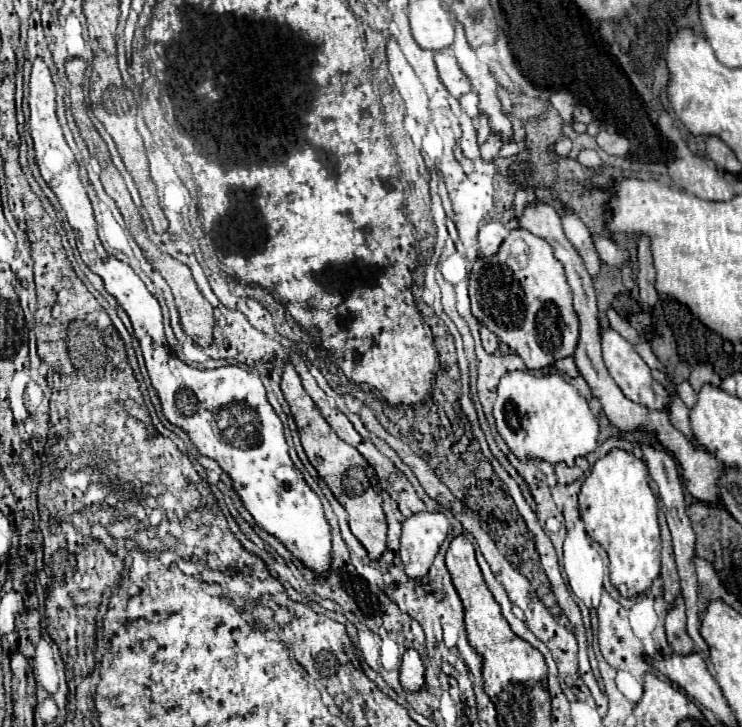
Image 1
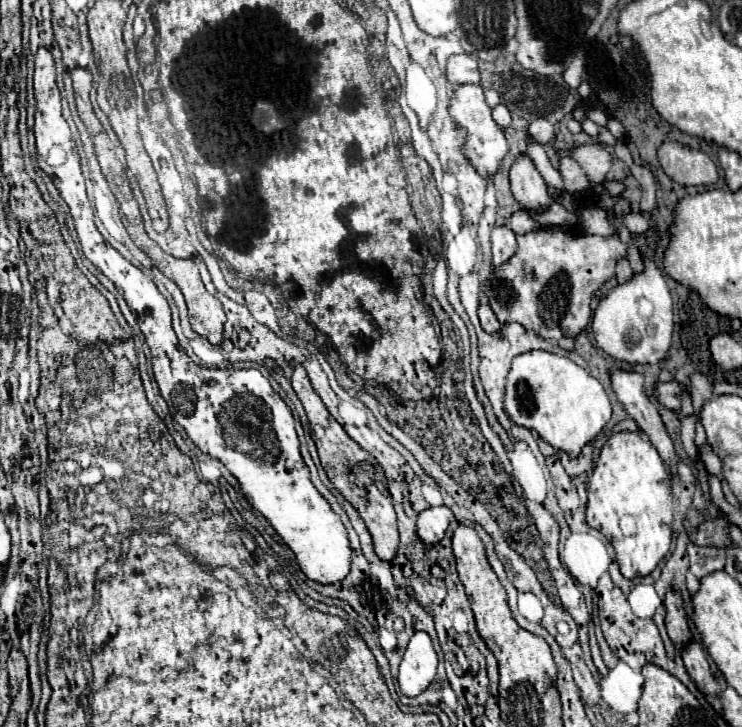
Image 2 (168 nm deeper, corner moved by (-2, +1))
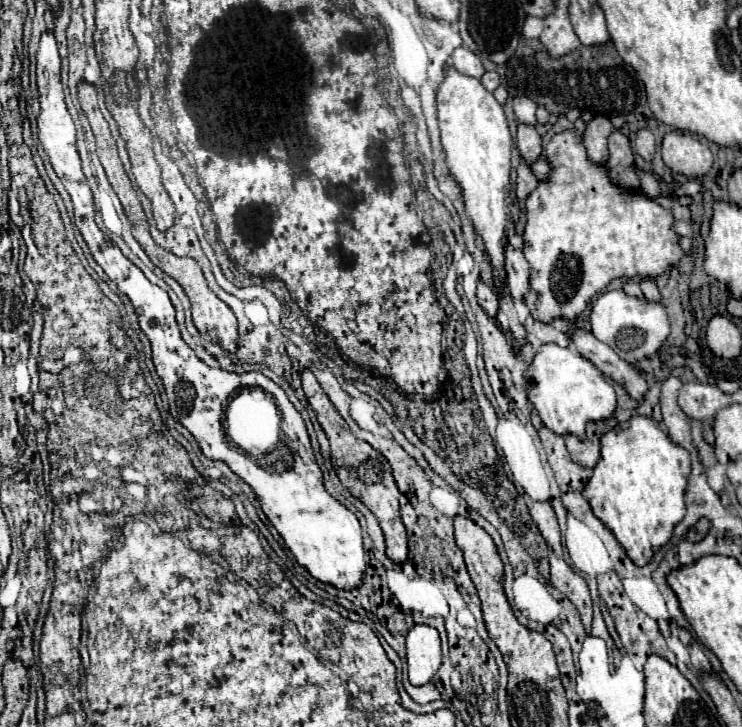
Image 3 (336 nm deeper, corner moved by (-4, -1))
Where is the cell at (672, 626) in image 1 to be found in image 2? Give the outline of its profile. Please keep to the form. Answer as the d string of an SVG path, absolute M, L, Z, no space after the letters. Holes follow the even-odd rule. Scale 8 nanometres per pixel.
M690 640L690 644L686 644L686 648L680 648L680 656L684 660L684 666L686 666L690 678L698 684L698 688L702 688L710 696L720 692L720 684L714 678L714 674L710 672L708 658L700 644Z

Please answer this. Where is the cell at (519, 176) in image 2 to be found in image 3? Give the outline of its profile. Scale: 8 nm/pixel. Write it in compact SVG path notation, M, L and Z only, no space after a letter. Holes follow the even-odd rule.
M518 124L516 132L516 146L520 150L520 156L530 164L542 154L542 138L538 130L532 124Z

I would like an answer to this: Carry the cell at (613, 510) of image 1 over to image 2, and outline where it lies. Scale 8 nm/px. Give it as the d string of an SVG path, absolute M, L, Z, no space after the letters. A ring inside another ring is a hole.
M640 432L614 434L604 444L586 488L586 522L610 540L622 576L628 580L648 576L670 550L674 516L670 476L656 448Z

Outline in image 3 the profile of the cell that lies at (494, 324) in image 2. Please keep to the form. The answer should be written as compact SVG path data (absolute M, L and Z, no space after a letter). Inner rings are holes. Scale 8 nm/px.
M482 280L478 282L478 302L480 302L480 306L484 308L484 312L490 318L496 316L496 312L498 312L498 296L496 296L494 288L490 284L482 282Z

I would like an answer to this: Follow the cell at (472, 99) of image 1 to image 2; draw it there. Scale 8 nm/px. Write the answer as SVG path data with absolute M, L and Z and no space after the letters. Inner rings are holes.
M478 84L458 86L456 92L454 92L454 96L452 96L452 100L450 100L450 114L452 114L452 118L468 134L468 140L464 144L464 154L470 158L470 162L474 164L474 168L480 174L486 174L486 176L490 176L490 174L494 174L498 170L504 154L508 152L508 144L506 144L504 132L496 126L496 122L492 120L490 112L492 110L488 108L488 104L484 100L484 90Z

